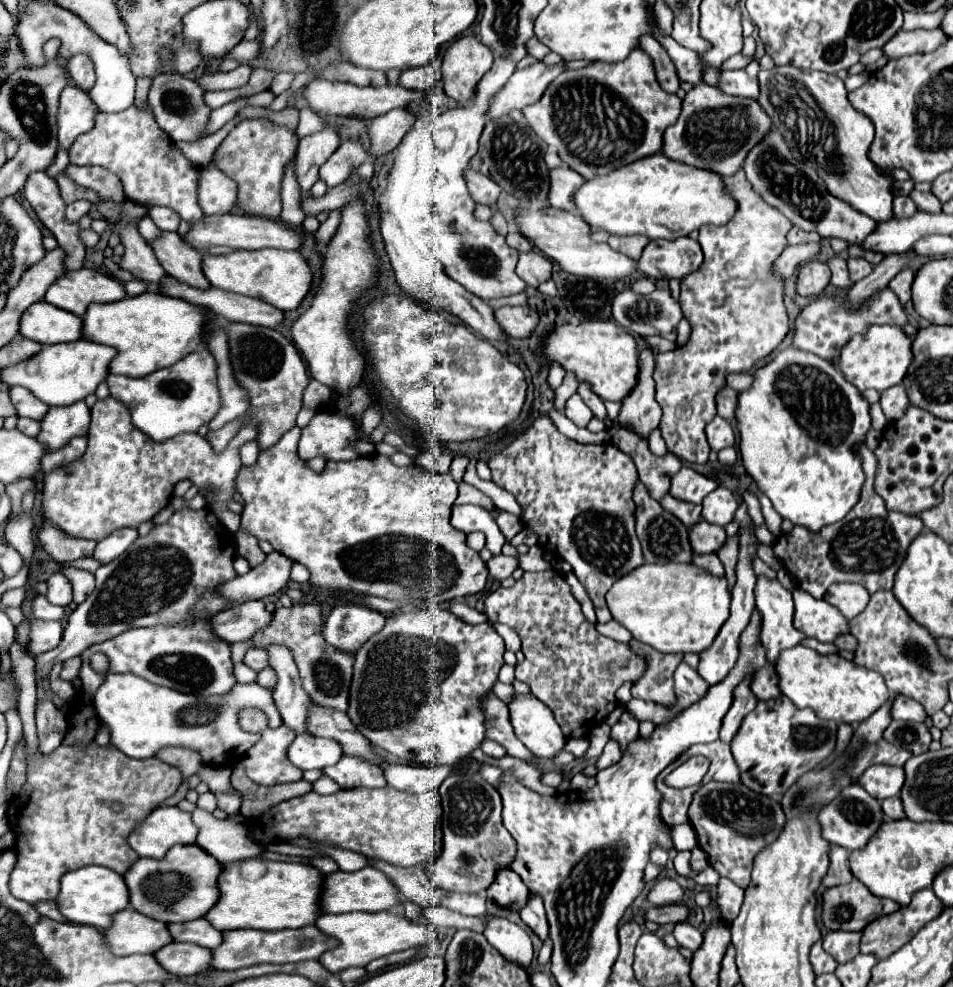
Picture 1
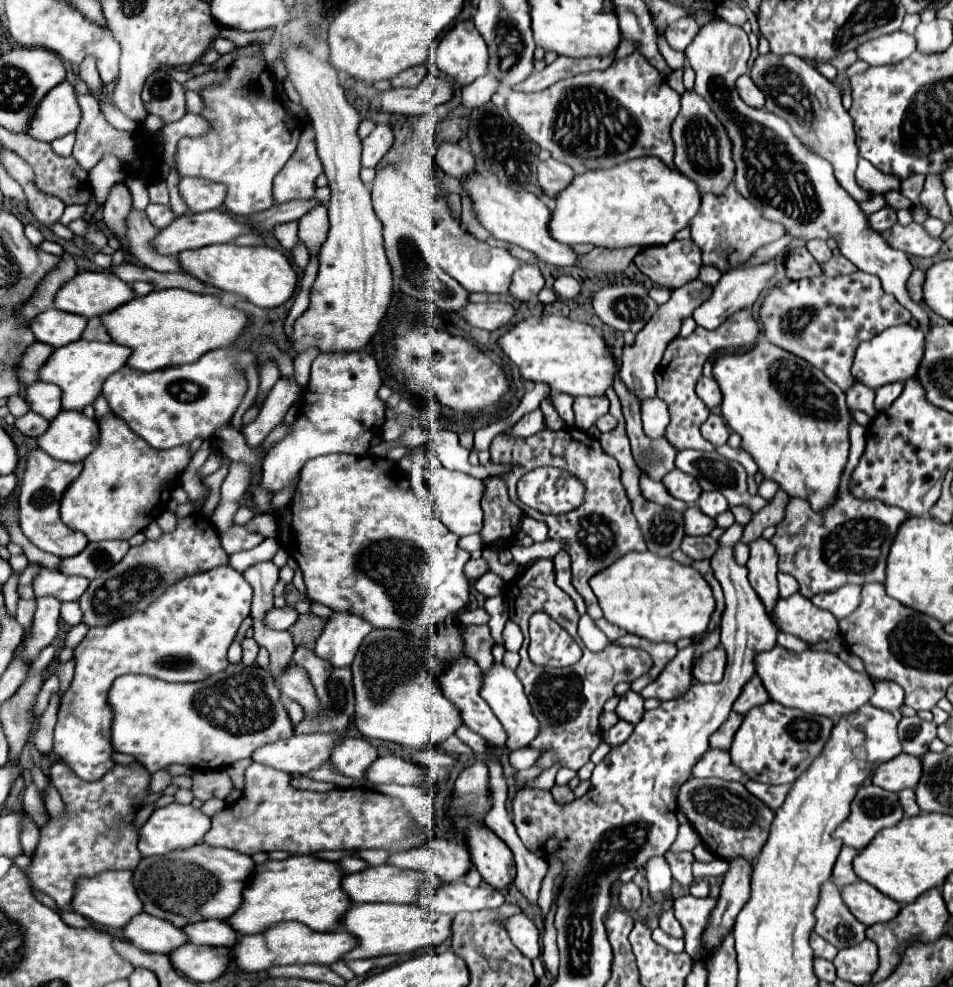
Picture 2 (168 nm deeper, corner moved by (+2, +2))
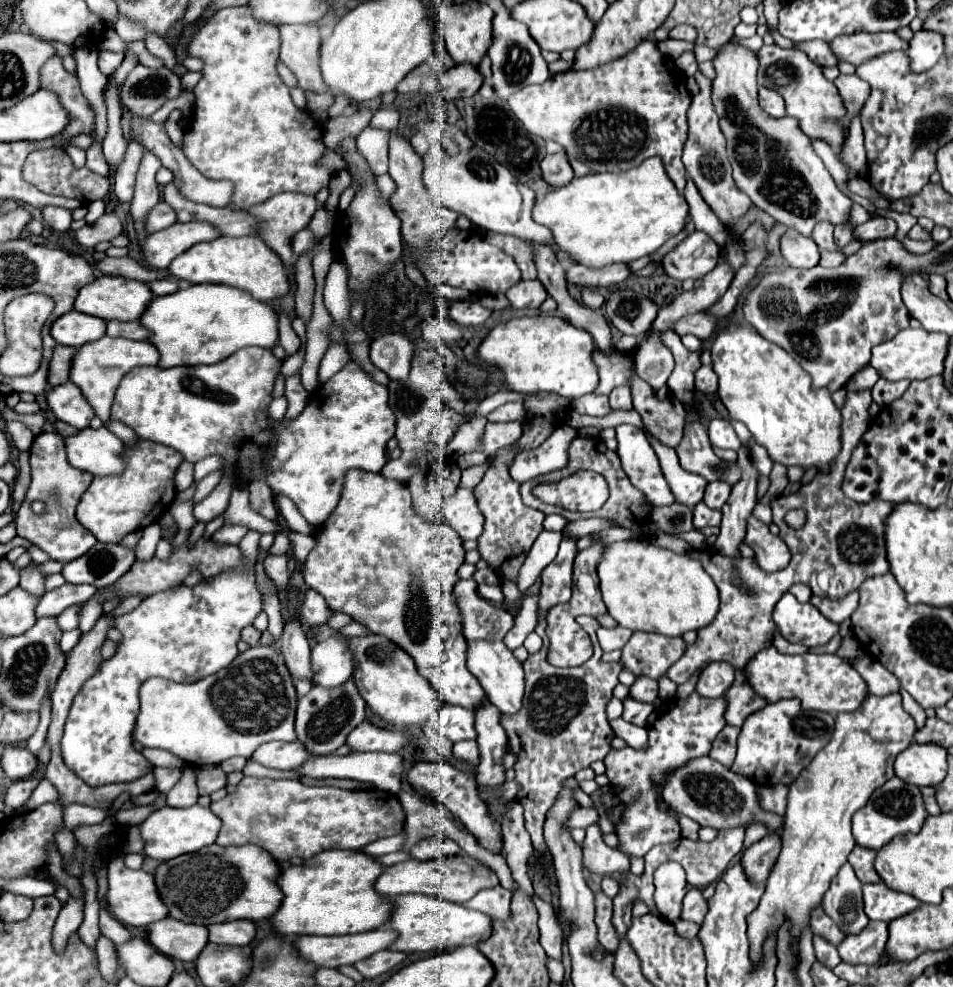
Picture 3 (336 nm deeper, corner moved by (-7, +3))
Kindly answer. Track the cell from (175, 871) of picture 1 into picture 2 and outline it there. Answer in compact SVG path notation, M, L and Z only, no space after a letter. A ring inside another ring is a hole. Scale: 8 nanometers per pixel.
M201 842L187 850L173 850L161 858L143 858L133 872L133 886L147 914L157 918L165 916L167 922L183 928L205 918L223 920L231 916L241 904L241 892L253 866L247 854Z

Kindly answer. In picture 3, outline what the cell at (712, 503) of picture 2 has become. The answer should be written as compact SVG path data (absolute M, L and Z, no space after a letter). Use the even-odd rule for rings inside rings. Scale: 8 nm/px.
M712 481L706 485L704 491L704 503L710 509L720 509L730 497L730 485L726 485L726 481Z

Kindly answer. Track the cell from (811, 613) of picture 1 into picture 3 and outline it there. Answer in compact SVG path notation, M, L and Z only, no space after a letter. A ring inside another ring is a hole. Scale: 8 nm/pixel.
M784 593L774 605L774 623L786 641L804 647L826 645L838 633L838 625L822 617L814 605L796 601L792 593Z

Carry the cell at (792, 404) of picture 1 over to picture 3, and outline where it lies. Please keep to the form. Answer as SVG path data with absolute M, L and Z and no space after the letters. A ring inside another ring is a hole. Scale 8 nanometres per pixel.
M728 321L714 333L710 355L712 369L718 375L718 397L730 411L732 419L742 421L752 433L754 441L768 449L772 461L782 463L786 467L800 465L804 469L816 467L818 471L830 469L830 463L834 461L840 449L840 409L834 405L826 389L812 389L810 375L784 349L766 341L748 323Z

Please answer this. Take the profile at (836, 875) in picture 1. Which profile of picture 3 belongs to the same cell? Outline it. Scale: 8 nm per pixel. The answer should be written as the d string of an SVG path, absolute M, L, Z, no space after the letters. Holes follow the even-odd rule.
M856 845L854 853L850 853L848 861L854 865L854 871L858 873L858 879L862 883L880 883L882 881L874 869L874 859L876 859L876 851L860 847L860 845Z

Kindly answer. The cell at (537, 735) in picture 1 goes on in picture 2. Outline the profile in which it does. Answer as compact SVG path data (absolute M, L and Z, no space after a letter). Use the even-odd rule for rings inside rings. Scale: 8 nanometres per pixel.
M495 664L491 672L483 672L483 690L481 696L487 700L487 704L493 708L495 716L499 718L499 722L503 724L505 732L509 734L507 746L509 750L519 750L523 746L529 746L537 736L539 736L539 720L533 714L533 708L529 704L529 698L523 692L521 682L517 680L515 672L505 668L503 664Z

